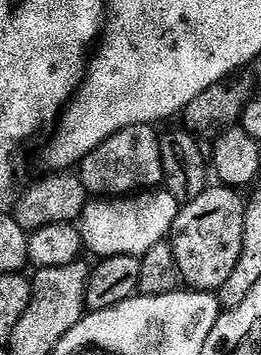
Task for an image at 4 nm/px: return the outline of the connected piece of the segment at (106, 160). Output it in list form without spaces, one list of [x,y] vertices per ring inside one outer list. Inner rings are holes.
[[[141,123],[112,133],[80,164],[84,189],[94,197],[125,197],[157,188],[163,182],[162,140],[157,126]]]

